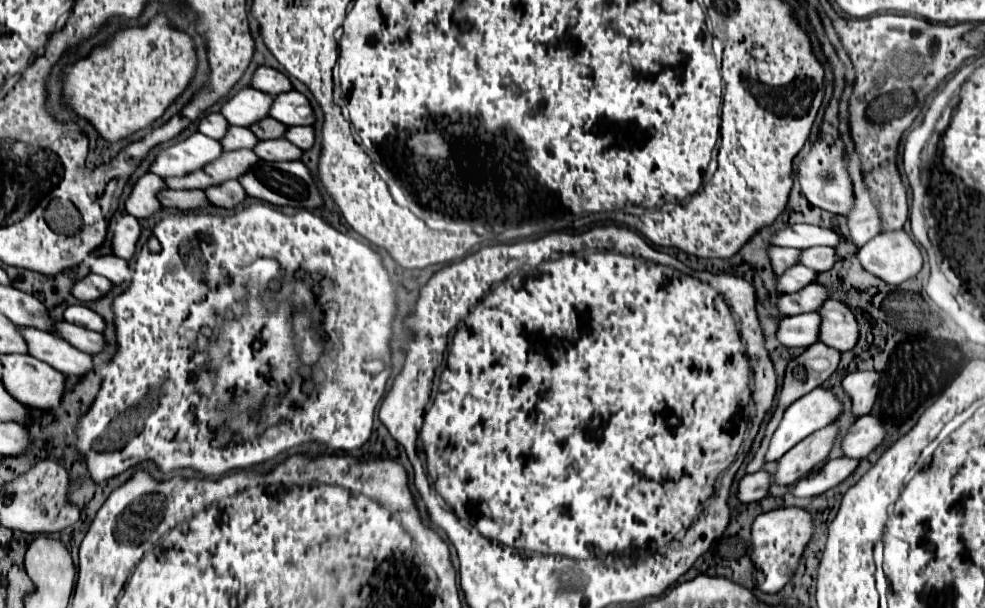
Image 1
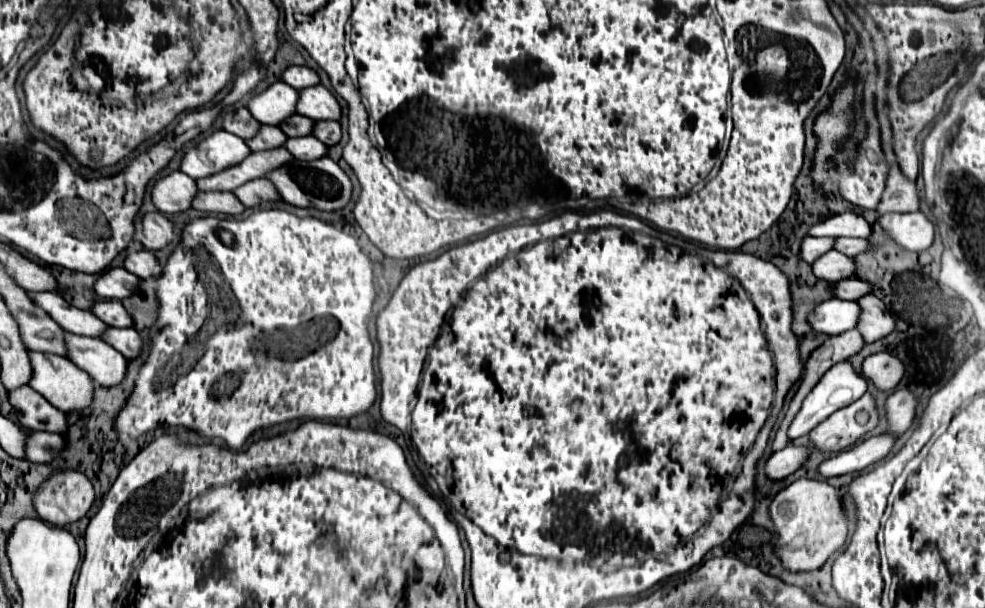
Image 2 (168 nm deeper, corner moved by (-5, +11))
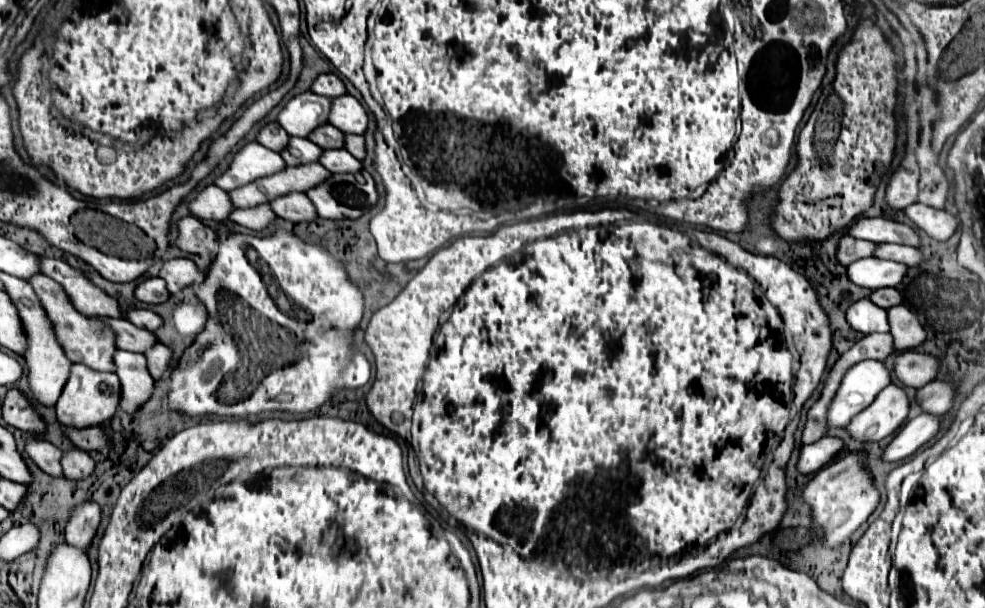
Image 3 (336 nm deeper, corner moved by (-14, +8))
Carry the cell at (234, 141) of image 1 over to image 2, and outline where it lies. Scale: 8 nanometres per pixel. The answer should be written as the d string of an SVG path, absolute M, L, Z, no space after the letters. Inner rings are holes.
M260 125L258 133L246 141L246 145L252 149L252 151L262 151L262 149L274 149L274 147L282 147L284 141L288 137L274 125Z

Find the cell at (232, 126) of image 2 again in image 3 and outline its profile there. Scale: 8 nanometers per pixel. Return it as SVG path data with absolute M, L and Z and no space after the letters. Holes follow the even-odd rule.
M267 124L257 136L259 144L263 144L265 148L271 148L275 152L281 152L281 148L287 148L289 138L291 136L279 124Z

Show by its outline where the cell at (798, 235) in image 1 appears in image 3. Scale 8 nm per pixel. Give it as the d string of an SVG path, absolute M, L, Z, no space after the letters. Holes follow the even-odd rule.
M861 218L859 222L849 226L849 236L871 240L877 244L883 242L895 242L895 244L907 244L907 246L921 246L919 234L901 222L887 220L887 218Z

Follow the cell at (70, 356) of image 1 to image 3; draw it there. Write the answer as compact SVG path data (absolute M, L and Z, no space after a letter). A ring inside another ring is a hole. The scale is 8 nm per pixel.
M117 350L115 366L115 374L121 380L121 408L125 412L137 412L151 398L155 386L147 370L147 360L143 354Z

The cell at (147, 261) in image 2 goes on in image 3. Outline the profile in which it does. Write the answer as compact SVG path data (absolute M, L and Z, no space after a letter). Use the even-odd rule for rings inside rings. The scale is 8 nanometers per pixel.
M187 258L169 260L169 262L165 262L165 266L155 268L153 274L167 280L169 292L179 292L185 286L191 286L193 282L201 280L201 272L199 272L197 264L193 260L187 260Z

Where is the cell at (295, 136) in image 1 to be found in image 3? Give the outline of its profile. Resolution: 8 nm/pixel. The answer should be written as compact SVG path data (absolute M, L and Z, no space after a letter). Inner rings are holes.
M347 134L345 136L345 150L349 150L355 158L365 160L365 138L355 136L355 134Z

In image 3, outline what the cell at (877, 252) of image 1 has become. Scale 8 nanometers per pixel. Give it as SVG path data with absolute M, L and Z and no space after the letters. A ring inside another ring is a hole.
M919 202L907 206L905 214L913 220L913 224L917 228L921 228L925 234L929 234L935 240L947 240L949 236L953 236L953 232L959 226L957 218L951 212L931 208L931 206L925 206Z

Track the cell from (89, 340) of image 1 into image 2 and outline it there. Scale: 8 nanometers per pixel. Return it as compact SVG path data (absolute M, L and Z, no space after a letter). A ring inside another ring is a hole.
M108 327L108 329L100 335L100 339L106 341L108 345L112 345L116 351L120 351L126 359L138 357L138 353L140 353L140 349L142 349L140 335L138 335L132 327L126 327L126 329Z

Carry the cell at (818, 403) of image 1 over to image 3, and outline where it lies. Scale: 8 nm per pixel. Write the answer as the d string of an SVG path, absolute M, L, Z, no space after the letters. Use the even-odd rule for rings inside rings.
M863 360L845 374L827 412L827 426L847 426L875 396L891 384L891 372L879 360Z

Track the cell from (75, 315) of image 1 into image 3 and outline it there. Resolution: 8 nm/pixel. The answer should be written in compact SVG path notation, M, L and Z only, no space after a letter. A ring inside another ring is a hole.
M131 310L127 312L127 320L147 330L157 330L159 326L163 326L163 318L151 310Z

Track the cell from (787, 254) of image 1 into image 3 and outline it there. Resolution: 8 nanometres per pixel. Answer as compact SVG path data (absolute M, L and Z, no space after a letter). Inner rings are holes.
M843 236L839 242L839 250L837 250L837 258L843 266L861 260L861 258L869 258L875 254L877 244L869 242L869 240L857 240L851 236Z

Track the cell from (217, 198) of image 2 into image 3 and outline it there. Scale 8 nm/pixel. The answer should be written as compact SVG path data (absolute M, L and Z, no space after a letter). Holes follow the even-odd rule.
M261 204L261 206L255 206L255 208L247 208L247 210L241 210L237 208L233 214L231 214L231 220L249 228L249 230L265 230L267 226L275 224L277 216L271 212L271 206L269 204Z

